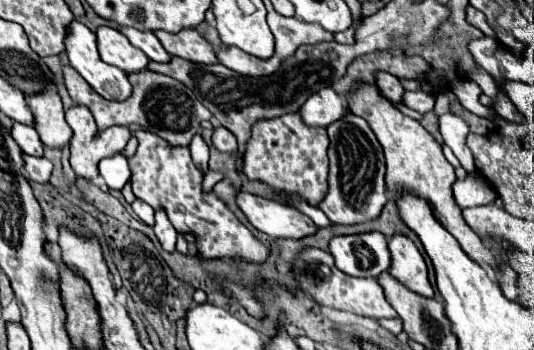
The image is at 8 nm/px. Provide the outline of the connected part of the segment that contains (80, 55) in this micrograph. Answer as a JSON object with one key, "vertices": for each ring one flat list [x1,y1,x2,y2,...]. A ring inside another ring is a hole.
{"vertices":[[70,22,66,34,66,52,78,74,106,100,126,100,132,94,126,72,102,62,96,34,82,22]]}

